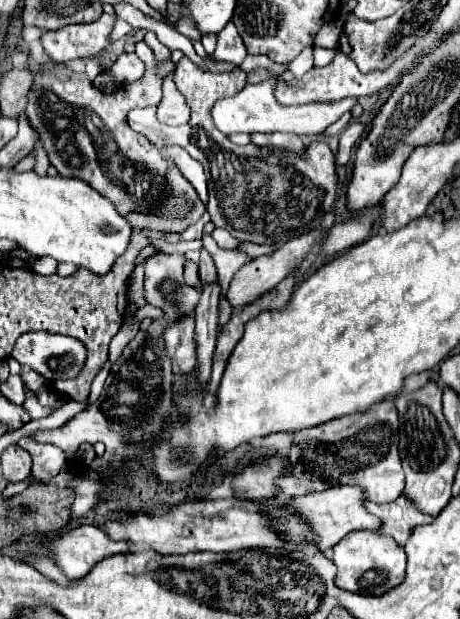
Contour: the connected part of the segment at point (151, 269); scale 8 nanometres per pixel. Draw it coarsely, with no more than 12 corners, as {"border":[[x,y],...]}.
{"border":[[186,258],[146,260],[144,298],[164,320],[194,318],[198,290],[184,284]]}

